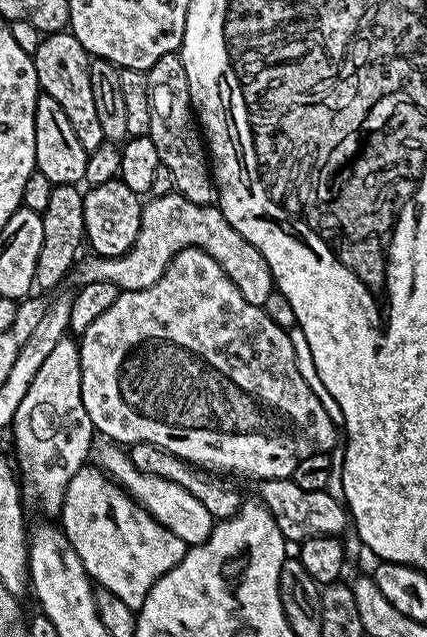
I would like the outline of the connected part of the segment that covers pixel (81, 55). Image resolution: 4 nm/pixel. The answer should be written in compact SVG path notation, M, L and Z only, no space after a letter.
M63 31L45 34L40 47L32 56L39 90L52 95L52 99L60 103L60 108L64 110L67 119L72 122L72 127L76 130L76 139L80 139L80 147L84 147L87 154L96 151L106 141L106 136L100 127L100 119L96 116L96 103L92 99L90 54L76 40L73 33Z

